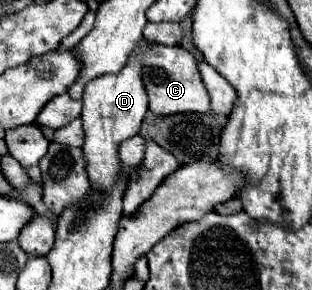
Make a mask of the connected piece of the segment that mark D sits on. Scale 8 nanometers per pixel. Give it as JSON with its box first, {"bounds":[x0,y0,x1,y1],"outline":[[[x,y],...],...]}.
{"bounds":[82,39,150,191],"outline":[[[142,39],[136,49],[132,51],[128,63],[124,69],[116,75],[102,75],[92,79],[86,89],[84,89],[84,109],[82,109],[82,121],[84,121],[84,133],[86,133],[86,143],[84,143],[84,155],[88,159],[88,177],[92,185],[98,185],[102,191],[112,189],[118,171],[122,169],[122,163],[118,159],[118,145],[134,137],[140,131],[144,113],[148,111],[148,93],[144,89],[142,81],[142,65],[144,57],[150,49],[150,41]]]}

